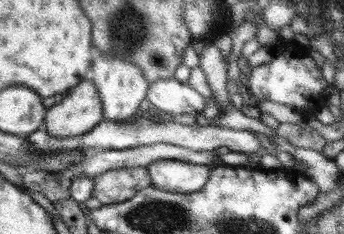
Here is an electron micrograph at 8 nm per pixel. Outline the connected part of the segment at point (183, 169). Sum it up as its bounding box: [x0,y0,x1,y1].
[147,159,211,194]

